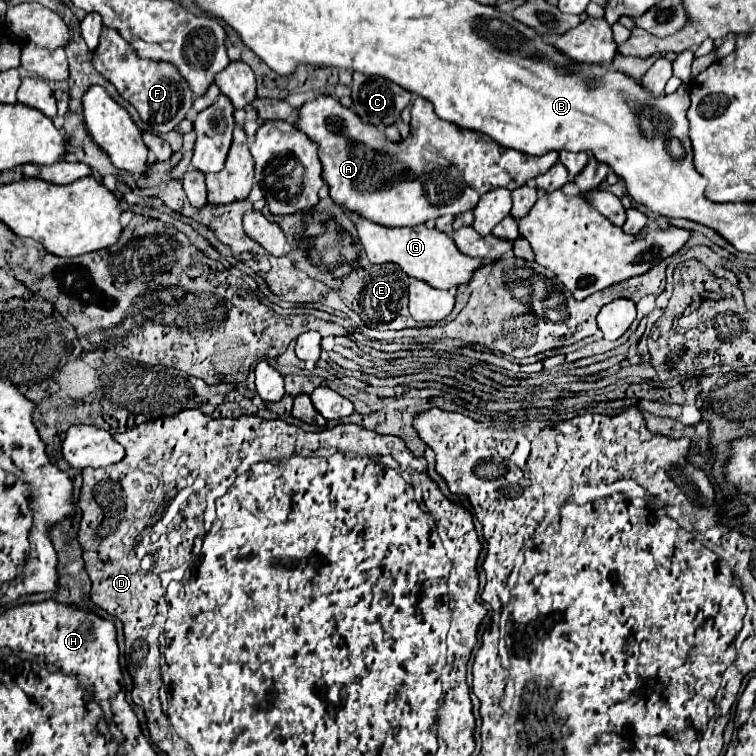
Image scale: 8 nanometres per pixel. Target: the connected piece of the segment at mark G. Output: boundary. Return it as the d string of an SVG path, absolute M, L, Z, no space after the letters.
M360 217L358 225L358 235L360 243L364 245L364 251L370 259L370 263L384 265L384 263L394 263L398 265L408 277L420 279L436 289L454 289L458 285L466 285L474 271L482 267L482 261L470 261L470 257L462 255L454 241L438 231L438 229L428 229L426 225L416 225L416 227L382 227L372 221L366 221Z

